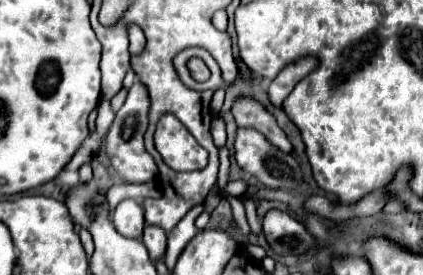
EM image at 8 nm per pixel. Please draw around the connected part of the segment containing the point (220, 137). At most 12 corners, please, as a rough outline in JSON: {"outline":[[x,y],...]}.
{"outline":[[219,115],[213,118],[210,132],[217,148],[226,143],[225,122]]}

